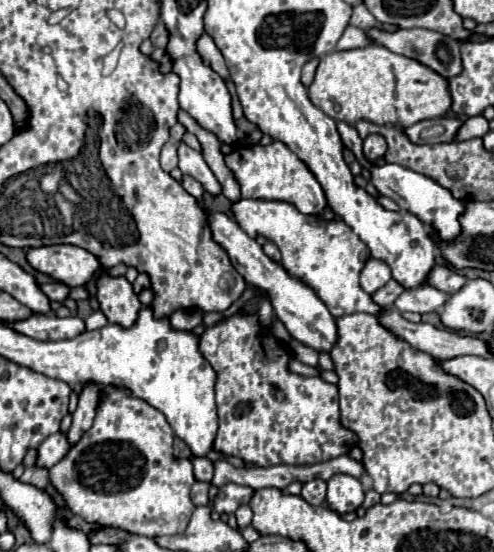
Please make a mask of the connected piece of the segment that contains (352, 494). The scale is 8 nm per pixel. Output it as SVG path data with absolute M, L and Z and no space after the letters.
M335 474L327 480L327 506L337 514L355 512L363 504L361 482L347 474Z

